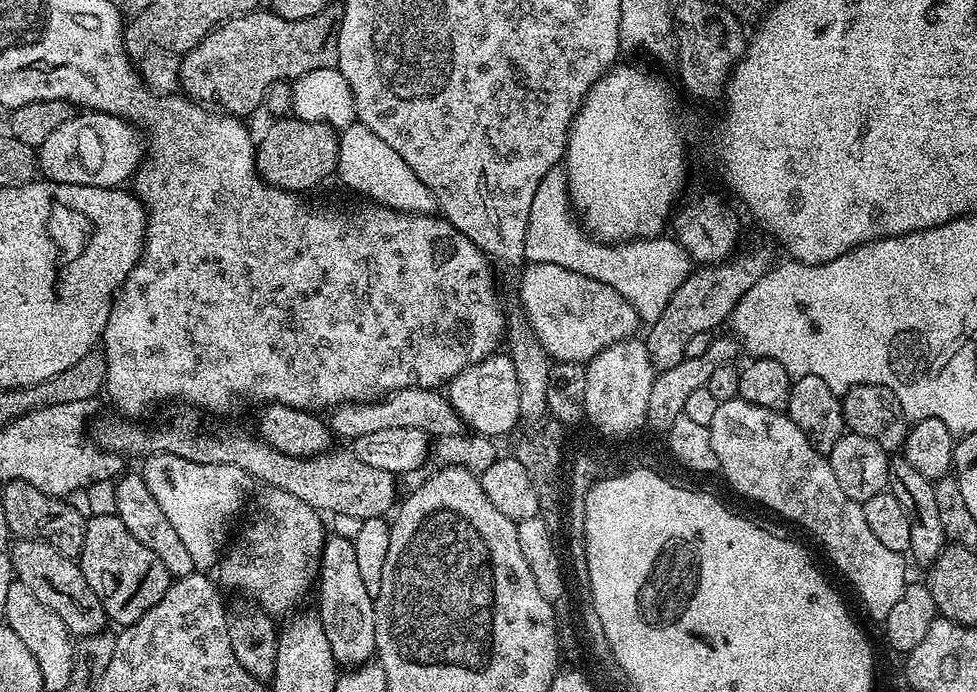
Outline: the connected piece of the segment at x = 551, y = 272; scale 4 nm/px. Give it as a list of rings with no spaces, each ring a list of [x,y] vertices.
[[[529,263],[523,272],[518,290],[520,304],[538,342],[553,361],[587,362],[603,348],[637,335],[640,316],[609,284],[557,264]]]

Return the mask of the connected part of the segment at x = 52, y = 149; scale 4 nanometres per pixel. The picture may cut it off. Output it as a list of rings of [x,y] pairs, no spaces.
[[[81,111],[71,119],[58,126],[51,134],[46,134],[46,142],[38,145],[38,168],[47,179],[63,184],[78,186],[98,186],[99,188],[118,188],[125,182],[131,181],[136,171],[143,164],[146,155],[146,142],[140,137],[140,132],[133,121],[122,117],[112,116],[109,112]]]

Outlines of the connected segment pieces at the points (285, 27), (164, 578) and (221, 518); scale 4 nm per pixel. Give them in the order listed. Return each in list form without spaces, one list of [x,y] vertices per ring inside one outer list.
[[[329,6],[317,16],[305,20],[284,20],[271,10],[253,10],[245,16],[235,16],[212,29],[198,46],[183,53],[180,61],[180,88],[189,100],[204,106],[215,106],[219,111],[237,118],[248,118],[252,111],[261,107],[267,87],[272,82],[295,82],[300,76],[319,68],[337,67],[340,55],[336,37],[340,31],[342,12],[339,7]]]
[[[115,514],[93,515],[88,520],[86,542],[82,542],[78,563],[90,590],[98,594],[98,602],[102,602],[109,621],[116,626],[138,622],[146,610],[163,598],[174,579],[162,566],[162,558],[154,550],[146,550]]]
[[[156,454],[147,457],[140,475],[151,496],[178,533],[178,538],[190,551],[197,571],[211,571],[218,563],[232,534],[234,520],[243,513],[243,506],[254,481],[238,466],[190,462],[174,454]]]

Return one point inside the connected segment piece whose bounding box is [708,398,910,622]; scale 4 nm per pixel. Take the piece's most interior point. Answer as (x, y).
(765, 455)

